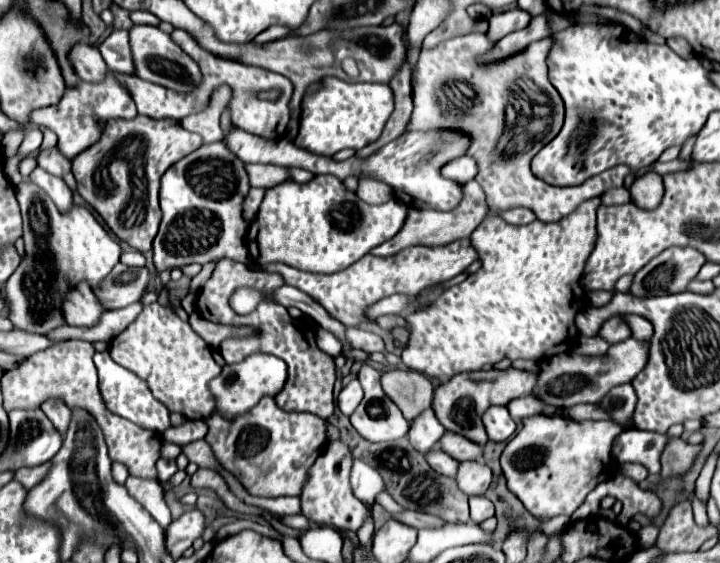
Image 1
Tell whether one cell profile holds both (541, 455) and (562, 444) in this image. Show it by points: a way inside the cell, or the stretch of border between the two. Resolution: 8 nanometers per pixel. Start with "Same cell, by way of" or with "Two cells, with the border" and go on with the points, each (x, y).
Same cell, by way of (553, 453)

